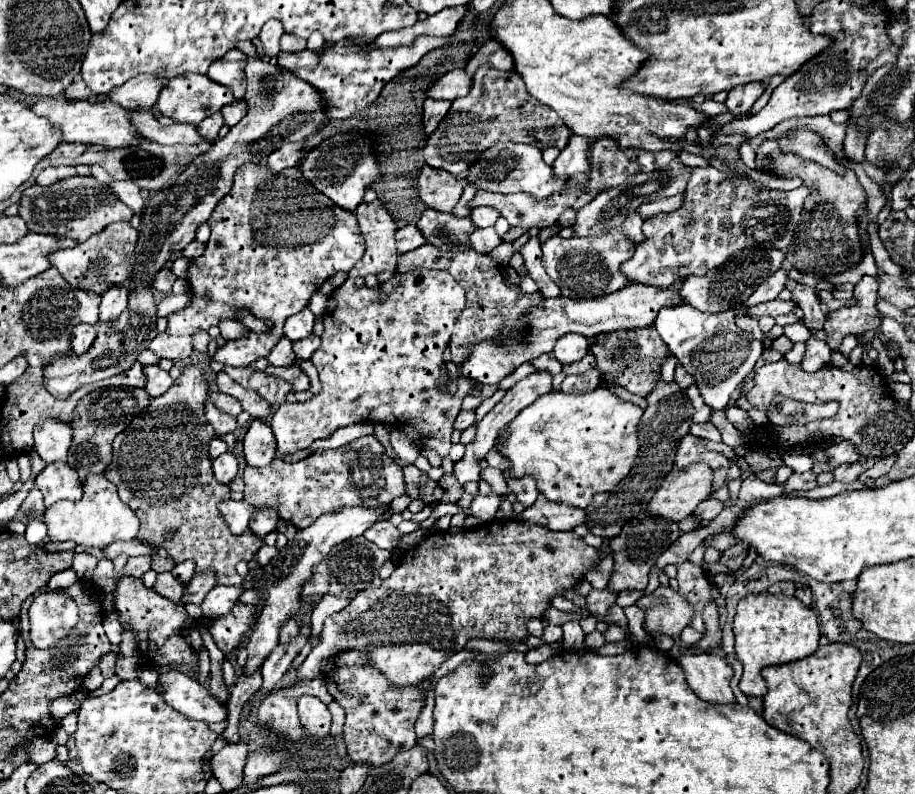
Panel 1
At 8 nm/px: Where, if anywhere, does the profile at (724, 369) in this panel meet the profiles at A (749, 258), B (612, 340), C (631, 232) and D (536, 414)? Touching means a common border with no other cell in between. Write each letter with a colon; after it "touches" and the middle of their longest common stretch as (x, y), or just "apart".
A: touches (705, 311)
B: touches (656, 330)
C: apart
D: apart

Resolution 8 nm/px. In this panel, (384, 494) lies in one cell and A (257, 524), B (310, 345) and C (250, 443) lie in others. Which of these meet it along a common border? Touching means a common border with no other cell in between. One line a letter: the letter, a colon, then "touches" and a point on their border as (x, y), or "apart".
A: touches (269, 509)
B: apart
C: touches (262, 466)

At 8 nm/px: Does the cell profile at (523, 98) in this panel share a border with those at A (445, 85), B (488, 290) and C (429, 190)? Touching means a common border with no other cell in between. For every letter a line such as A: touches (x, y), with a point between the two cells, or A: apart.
A: touches (467, 93)
B: apart
C: touches (445, 170)

